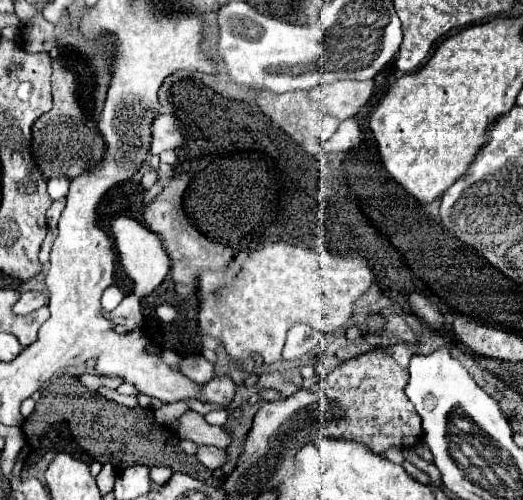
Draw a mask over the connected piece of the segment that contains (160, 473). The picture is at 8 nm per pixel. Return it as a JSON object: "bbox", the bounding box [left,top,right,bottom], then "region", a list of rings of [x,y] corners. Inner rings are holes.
{"bbox":[150,466,172,484],"region":[[[154,466],[154,468],[150,468],[150,478],[156,482],[156,484],[164,484],[164,482],[168,482],[168,478],[172,476],[172,470],[168,468],[168,466]]]}

